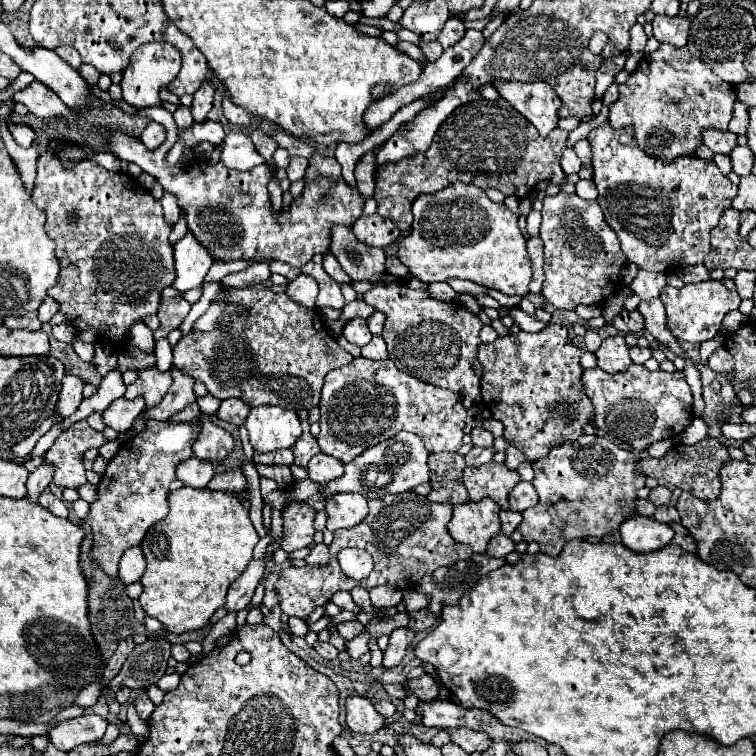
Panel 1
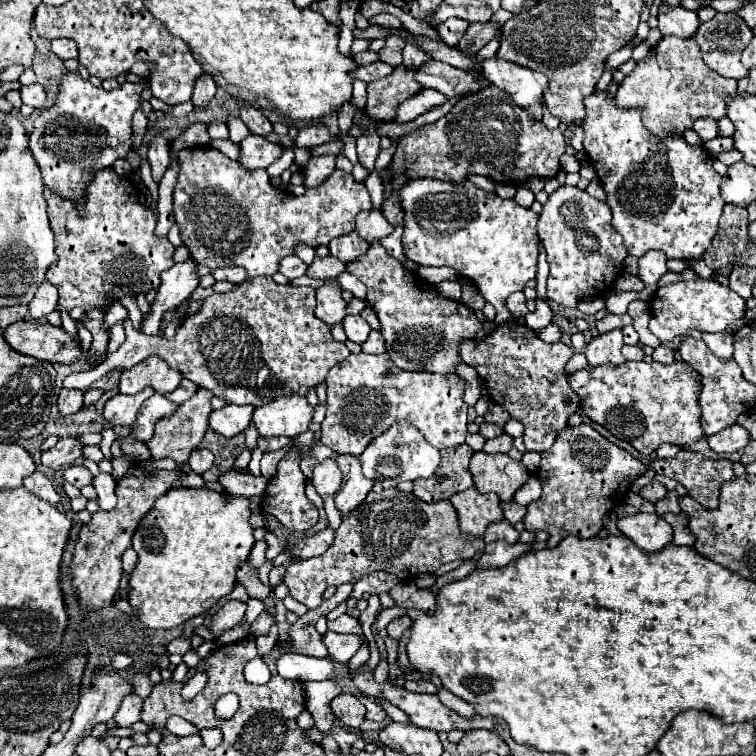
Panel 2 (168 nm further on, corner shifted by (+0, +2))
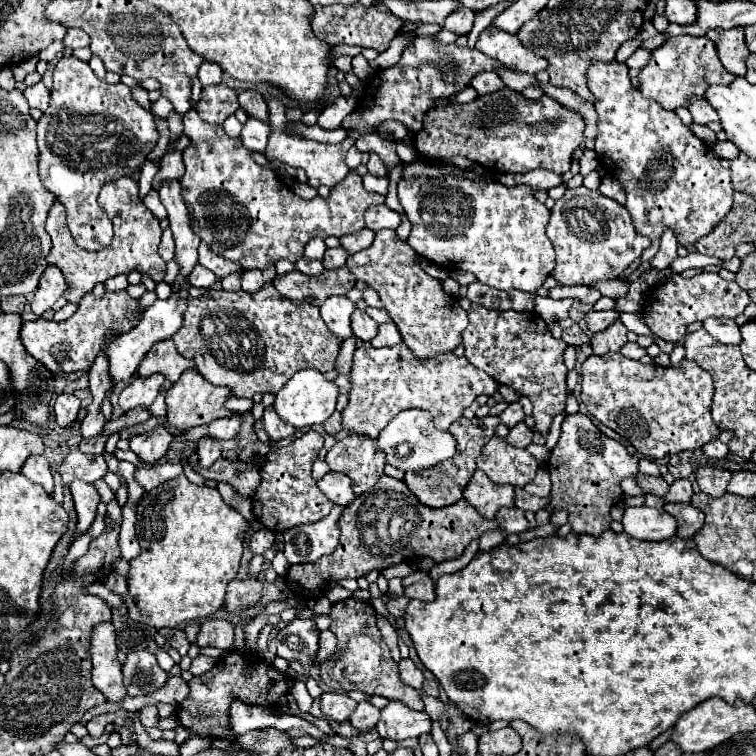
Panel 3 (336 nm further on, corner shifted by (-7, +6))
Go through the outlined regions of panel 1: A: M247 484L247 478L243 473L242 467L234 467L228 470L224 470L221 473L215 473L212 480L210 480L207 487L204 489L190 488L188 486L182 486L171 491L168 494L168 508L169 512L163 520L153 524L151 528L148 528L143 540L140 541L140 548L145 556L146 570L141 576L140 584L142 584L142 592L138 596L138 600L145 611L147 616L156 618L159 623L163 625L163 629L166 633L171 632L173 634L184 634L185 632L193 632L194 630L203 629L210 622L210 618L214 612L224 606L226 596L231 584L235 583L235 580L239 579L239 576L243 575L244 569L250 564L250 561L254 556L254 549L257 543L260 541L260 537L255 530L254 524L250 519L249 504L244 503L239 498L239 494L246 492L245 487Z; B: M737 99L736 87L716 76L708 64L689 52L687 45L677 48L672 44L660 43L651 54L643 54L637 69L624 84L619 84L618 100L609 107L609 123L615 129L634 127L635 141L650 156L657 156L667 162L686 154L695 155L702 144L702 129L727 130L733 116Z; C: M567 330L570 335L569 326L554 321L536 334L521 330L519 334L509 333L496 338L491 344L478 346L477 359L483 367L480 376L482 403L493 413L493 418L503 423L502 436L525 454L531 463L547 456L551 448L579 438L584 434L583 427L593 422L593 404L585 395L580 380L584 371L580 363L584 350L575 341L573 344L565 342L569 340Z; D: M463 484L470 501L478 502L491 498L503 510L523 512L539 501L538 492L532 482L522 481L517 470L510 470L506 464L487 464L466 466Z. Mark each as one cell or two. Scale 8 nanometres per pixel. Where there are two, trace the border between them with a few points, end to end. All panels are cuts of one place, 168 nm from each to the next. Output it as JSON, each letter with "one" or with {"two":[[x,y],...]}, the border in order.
{"A":{"two":[[206,487],[222,490],[238,494]]},"B":"one","C":"one","D":{"two":[[521,482],[516,484],[509,492],[507,497],[509,508]]}}

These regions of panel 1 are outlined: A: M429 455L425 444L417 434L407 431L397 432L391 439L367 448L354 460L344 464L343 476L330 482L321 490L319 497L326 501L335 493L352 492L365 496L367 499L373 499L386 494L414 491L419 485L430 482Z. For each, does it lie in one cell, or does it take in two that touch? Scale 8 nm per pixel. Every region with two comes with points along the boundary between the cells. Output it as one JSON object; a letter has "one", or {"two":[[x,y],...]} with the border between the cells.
{"A":"one"}

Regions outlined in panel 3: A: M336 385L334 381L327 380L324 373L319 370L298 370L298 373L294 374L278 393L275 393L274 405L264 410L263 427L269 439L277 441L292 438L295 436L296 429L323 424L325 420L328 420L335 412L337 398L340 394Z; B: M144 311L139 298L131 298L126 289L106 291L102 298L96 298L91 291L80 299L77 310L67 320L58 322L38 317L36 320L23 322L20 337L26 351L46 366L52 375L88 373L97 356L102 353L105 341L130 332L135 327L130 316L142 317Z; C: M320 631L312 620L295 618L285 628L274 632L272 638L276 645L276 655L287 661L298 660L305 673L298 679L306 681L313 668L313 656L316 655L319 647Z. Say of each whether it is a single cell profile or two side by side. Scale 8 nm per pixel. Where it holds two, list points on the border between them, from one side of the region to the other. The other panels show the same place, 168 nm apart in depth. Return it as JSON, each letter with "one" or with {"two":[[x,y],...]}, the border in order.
{"A":{"two":[[273,406],[274,411],[284,421],[297,428]]},"B":"one","C":"one"}

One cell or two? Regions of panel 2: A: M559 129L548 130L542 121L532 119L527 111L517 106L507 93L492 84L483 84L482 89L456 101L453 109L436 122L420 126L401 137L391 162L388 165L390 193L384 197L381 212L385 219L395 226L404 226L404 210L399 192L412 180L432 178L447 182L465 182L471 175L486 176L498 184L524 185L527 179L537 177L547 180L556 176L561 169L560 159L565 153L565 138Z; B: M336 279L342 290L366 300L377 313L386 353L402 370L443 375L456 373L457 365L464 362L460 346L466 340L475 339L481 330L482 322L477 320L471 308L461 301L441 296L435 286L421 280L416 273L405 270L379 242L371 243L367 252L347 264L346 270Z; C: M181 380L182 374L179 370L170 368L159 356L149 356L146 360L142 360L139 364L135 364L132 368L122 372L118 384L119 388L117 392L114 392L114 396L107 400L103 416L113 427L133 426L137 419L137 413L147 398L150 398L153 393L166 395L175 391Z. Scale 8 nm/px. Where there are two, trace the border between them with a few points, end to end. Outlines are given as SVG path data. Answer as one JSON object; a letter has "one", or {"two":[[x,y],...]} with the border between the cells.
{"A":"one","B":{"two":[[346,269],[367,289],[366,299]]},"C":{"two":[[117,392],[121,391],[126,394],[132,394],[147,386],[154,392]]}}

